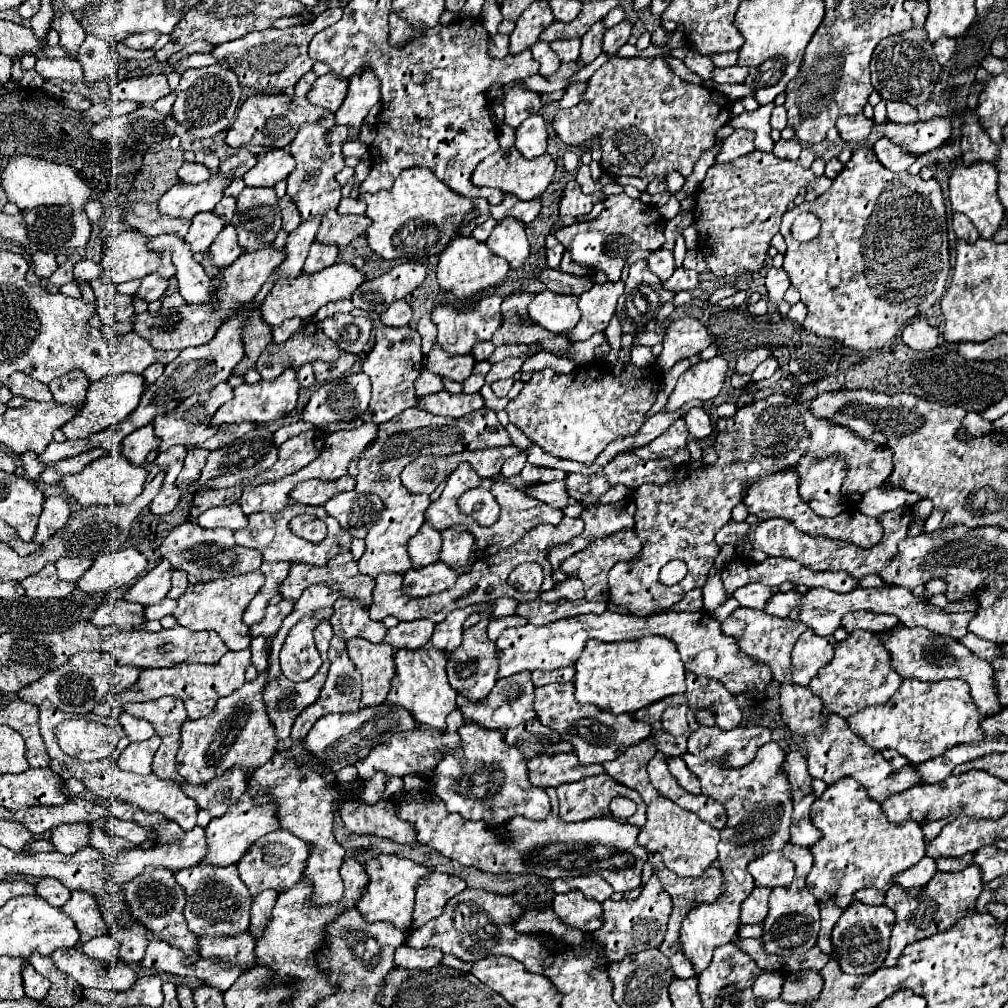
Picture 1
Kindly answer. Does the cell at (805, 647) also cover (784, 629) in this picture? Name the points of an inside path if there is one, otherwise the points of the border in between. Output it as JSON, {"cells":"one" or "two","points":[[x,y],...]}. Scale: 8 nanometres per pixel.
{"cells":"two","points":[[793,683],[791,653],[794,644],[798,641],[798,638],[809,627]]}

